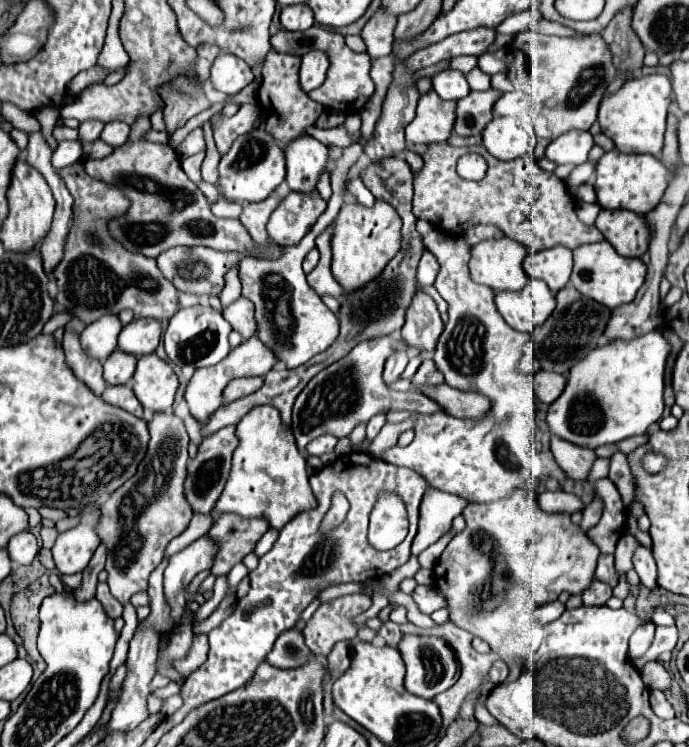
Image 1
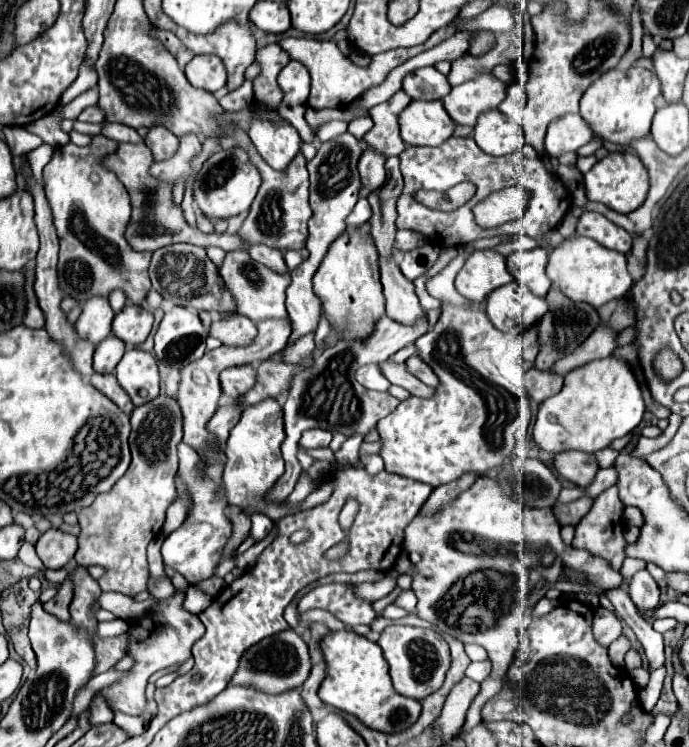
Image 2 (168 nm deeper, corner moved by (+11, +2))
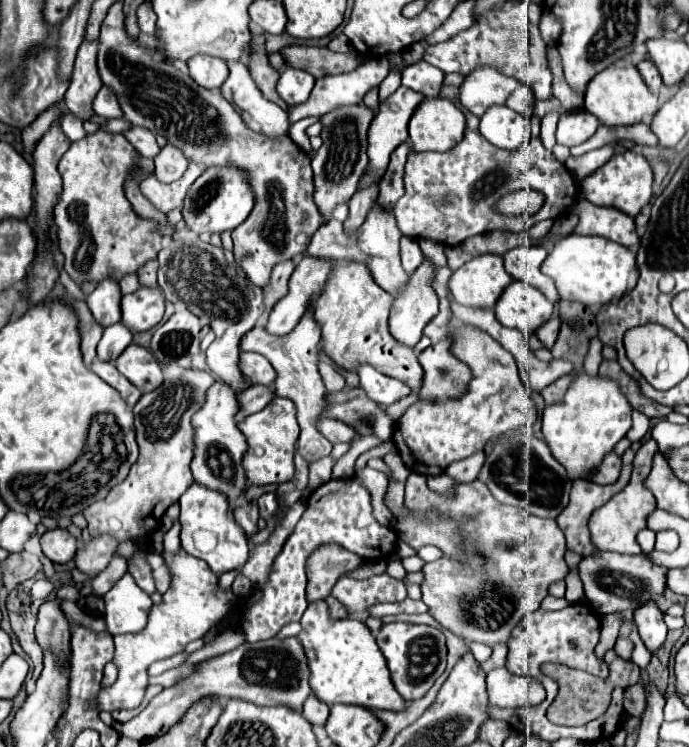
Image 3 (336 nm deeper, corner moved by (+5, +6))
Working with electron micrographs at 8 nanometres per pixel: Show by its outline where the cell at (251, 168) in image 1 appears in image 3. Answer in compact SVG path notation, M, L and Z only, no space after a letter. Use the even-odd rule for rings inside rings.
M212 167L208 171L204 171L192 183L192 187L186 195L186 201L184 201L182 217L184 217L186 227L190 231L194 231L196 235L224 233L224 231L236 229L240 223L244 223L252 211L252 205L254 205L252 191L250 191L250 185L246 183L246 177L240 169Z

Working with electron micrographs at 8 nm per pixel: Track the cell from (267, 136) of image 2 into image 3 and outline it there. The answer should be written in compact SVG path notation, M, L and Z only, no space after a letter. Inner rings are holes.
M228 61L230 75L222 85L222 95L238 109L242 121L256 133L264 133L272 139L288 135L290 123L286 111L262 97L252 81L248 69L240 61Z

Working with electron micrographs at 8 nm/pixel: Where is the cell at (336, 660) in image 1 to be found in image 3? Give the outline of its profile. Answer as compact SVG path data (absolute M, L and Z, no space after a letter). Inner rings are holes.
M310 695L308 699L306 699L306 703L304 703L304 711L302 711L302 715L316 727L316 725L324 725L326 723L326 719L328 719L328 705L326 703L322 703L322 701L318 701L314 695Z

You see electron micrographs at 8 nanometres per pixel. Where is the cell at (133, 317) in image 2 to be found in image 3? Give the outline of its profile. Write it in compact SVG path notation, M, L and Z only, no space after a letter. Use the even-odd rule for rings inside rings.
M140 287L138 291L122 297L122 323L138 333L156 327L164 317L164 297L162 291Z

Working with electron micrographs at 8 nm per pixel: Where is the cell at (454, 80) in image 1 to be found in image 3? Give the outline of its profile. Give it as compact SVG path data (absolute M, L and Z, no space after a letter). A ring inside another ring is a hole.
M426 61L412 63L402 71L402 85L422 93L426 99L438 97L438 91L442 89L442 79L444 73Z

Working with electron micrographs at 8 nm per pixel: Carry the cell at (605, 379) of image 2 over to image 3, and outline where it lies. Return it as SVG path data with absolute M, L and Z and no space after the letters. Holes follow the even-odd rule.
M586 373L574 377L564 399L556 405L548 405L542 413L542 435L554 459L558 459L570 479L588 479L604 455L614 451L616 443L632 427L632 407L622 395L620 387L612 379L590 377Z

